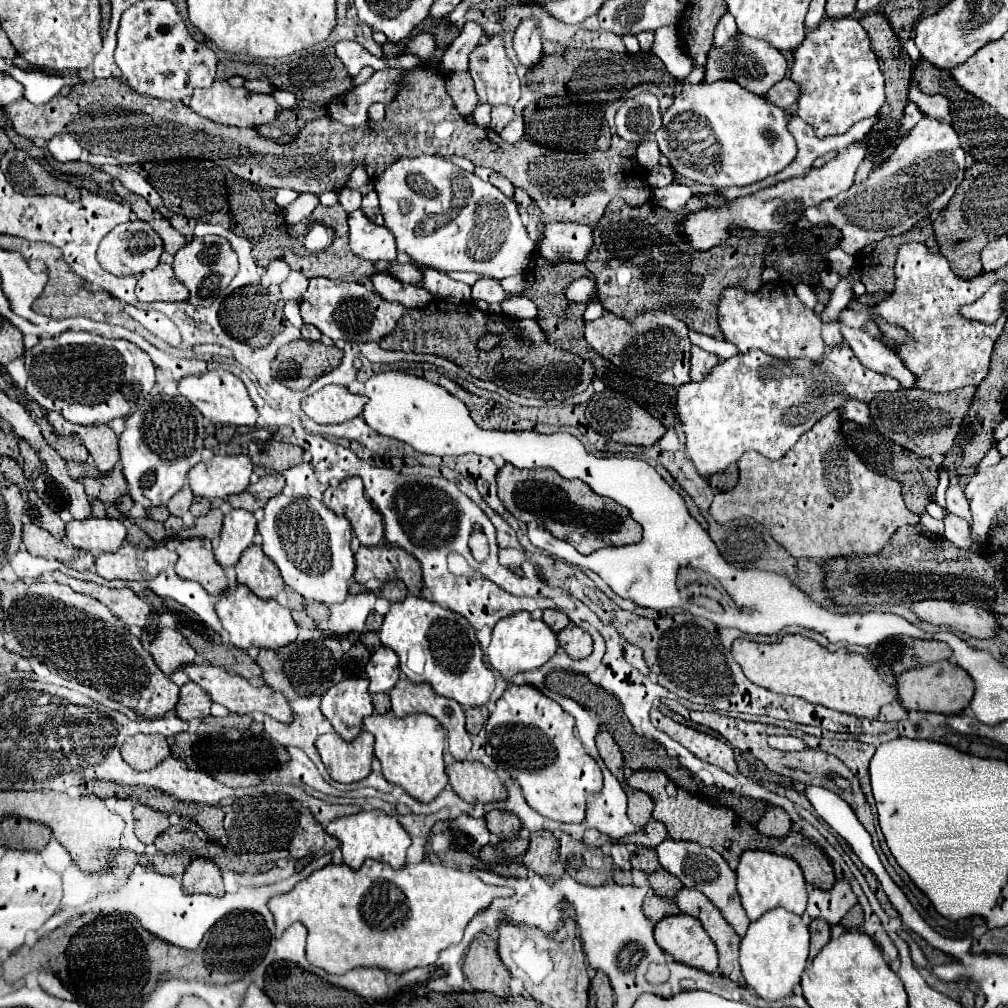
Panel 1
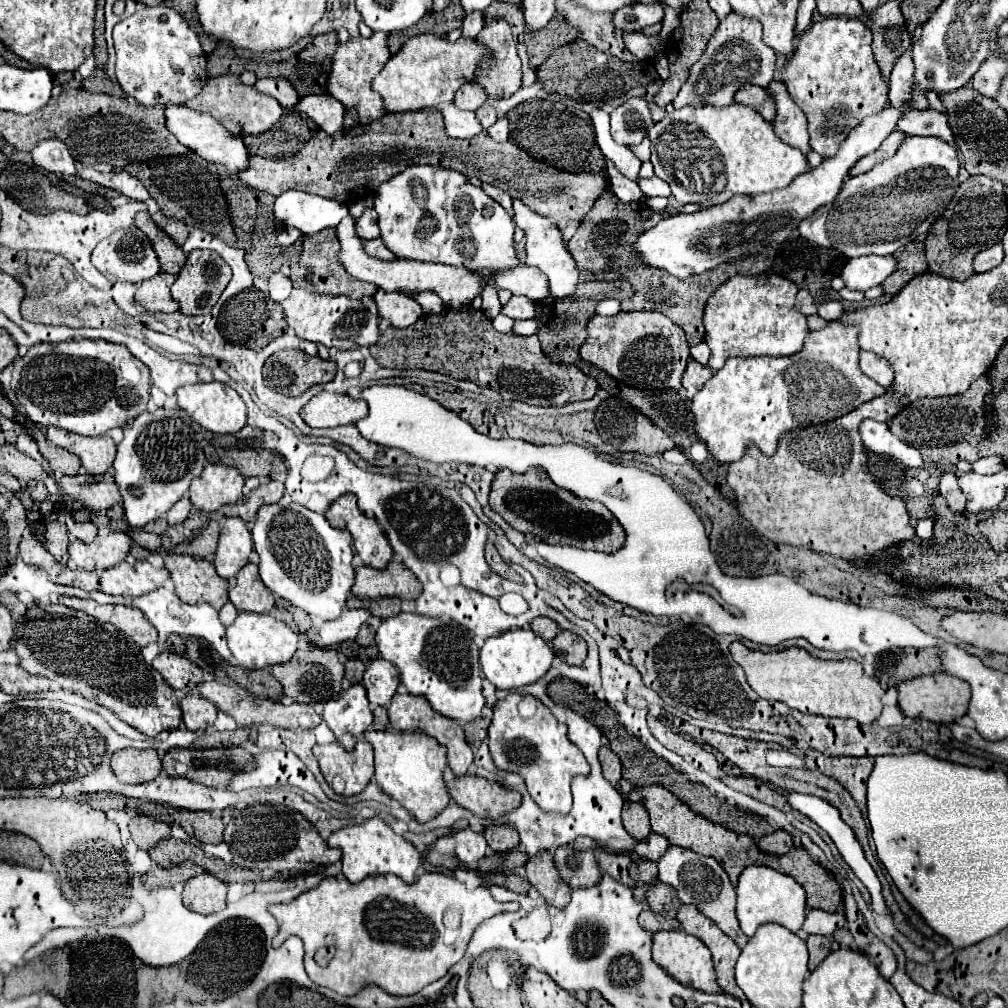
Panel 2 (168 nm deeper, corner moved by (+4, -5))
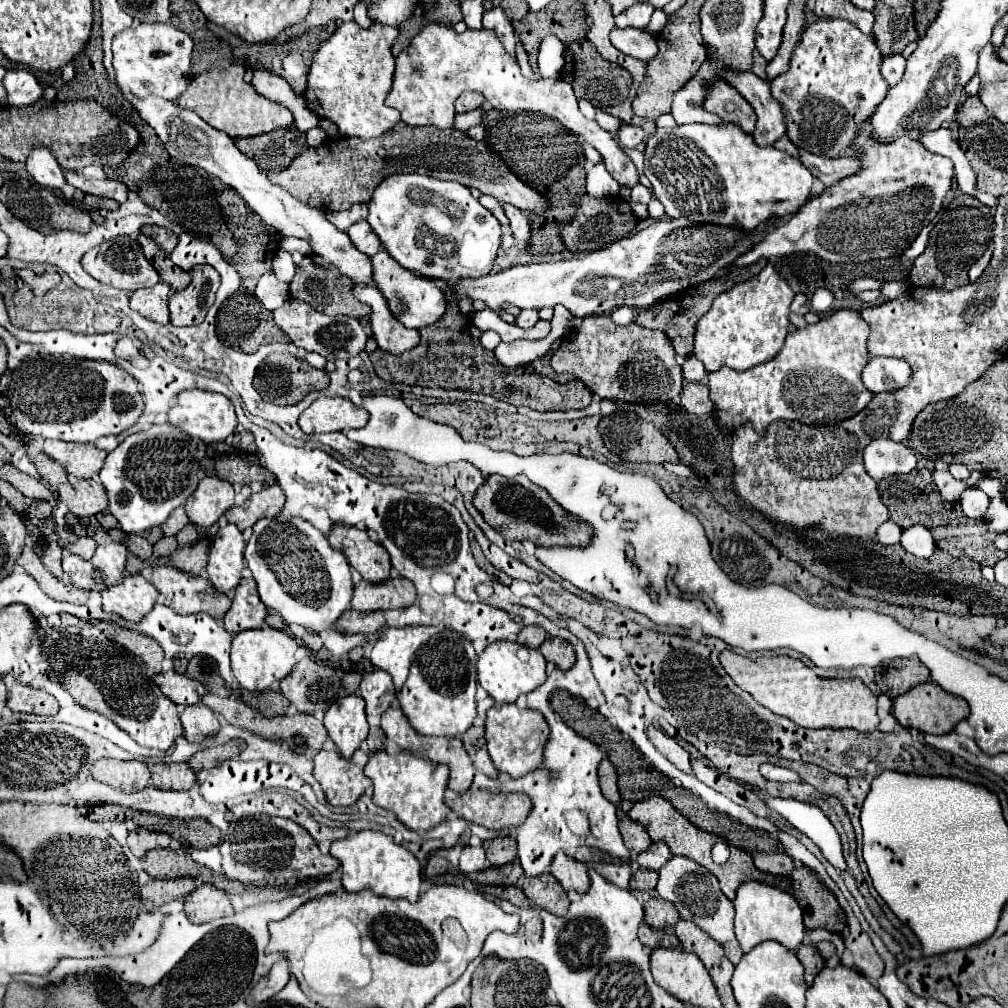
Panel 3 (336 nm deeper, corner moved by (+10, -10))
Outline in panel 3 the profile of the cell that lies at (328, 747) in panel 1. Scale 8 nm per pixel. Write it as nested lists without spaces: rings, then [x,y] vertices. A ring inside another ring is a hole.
[[[358,749],[352,759],[344,759],[336,751],[320,751],[314,759],[314,777],[322,785],[326,799],[334,807],[350,807],[358,801],[358,797],[372,785],[370,779],[364,775],[364,767],[368,763],[368,753]]]

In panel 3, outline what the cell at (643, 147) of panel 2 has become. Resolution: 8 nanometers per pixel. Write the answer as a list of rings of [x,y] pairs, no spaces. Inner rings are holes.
[[[630,123],[620,125],[620,141],[626,147],[638,147],[642,143],[642,139],[644,139],[642,127],[636,127],[636,125],[630,125]]]

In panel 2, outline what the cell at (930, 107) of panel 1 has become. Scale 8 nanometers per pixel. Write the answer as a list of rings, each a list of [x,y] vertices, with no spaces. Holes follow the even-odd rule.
[[[911,52],[902,54],[896,64],[894,70],[890,74],[890,100],[894,106],[904,108],[904,104],[914,104],[914,64]]]

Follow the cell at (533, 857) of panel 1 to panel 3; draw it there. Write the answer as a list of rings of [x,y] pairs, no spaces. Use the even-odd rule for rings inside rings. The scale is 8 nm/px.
[[[540,875],[534,879],[526,877],[522,883],[522,889],[536,907],[552,915],[566,915],[568,905],[570,905],[568,895],[552,875]]]

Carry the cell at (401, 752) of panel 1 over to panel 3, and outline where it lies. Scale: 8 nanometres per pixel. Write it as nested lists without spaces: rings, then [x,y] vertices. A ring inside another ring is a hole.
[[[378,751],[370,755],[364,773],[374,787],[374,803],[386,811],[392,811],[410,831],[428,831],[448,819],[450,809],[444,805],[444,791],[448,785],[446,765],[430,763],[408,751],[400,751],[396,755]]]

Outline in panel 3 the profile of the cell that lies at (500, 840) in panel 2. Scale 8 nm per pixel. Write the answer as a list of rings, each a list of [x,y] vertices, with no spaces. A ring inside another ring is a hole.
[[[496,837],[484,841],[486,857],[494,867],[514,863],[516,861],[516,839],[514,837]]]

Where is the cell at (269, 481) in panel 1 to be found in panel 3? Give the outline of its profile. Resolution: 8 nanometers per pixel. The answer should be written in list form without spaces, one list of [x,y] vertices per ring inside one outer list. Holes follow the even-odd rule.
[[[278,485],[264,487],[260,493],[254,493],[244,505],[232,507],[226,513],[228,523],[234,523],[240,531],[254,527],[254,523],[262,517],[276,517],[286,503],[286,497]]]

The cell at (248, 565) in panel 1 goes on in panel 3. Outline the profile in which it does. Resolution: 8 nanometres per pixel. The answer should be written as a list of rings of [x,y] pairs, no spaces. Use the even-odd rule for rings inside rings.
[[[242,579],[236,587],[236,595],[230,611],[224,617],[224,629],[236,635],[246,629],[260,629],[264,625],[266,605],[260,601],[254,579]]]

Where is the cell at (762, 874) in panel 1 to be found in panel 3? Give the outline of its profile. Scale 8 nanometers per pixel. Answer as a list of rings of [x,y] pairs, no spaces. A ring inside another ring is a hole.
[[[748,881],[738,887],[734,907],[736,907],[736,939],[744,953],[748,953],[750,949],[764,941],[778,941],[790,951],[796,951],[800,947],[806,927],[802,923],[802,909],[798,907],[794,897],[774,887],[766,887],[764,883]]]

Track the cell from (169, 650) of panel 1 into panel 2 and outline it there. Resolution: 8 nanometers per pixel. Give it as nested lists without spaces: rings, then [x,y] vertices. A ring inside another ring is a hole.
[[[162,652],[152,662],[152,666],[162,674],[162,678],[176,690],[192,690],[198,682],[202,682],[202,670],[192,664],[186,654]]]

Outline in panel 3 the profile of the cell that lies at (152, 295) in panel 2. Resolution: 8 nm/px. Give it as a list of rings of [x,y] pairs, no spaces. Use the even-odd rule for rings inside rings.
[[[158,283],[150,289],[138,289],[130,295],[130,309],[138,311],[146,319],[166,325],[168,323],[168,297],[170,287],[166,283]]]

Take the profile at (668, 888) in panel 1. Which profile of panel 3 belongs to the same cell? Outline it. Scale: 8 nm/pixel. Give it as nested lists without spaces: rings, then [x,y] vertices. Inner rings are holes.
[[[648,899],[644,903],[644,921],[654,927],[654,929],[660,929],[660,931],[670,931],[680,915],[676,911],[676,907],[670,903],[670,901],[664,901],[664,899]]]

